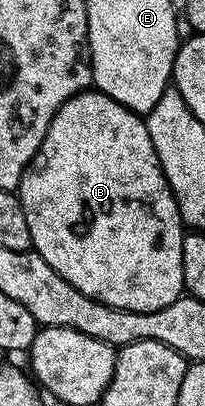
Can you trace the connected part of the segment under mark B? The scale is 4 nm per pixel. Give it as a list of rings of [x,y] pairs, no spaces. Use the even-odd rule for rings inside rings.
[[[92,88],[83,90],[65,104],[61,104],[61,108],[49,124],[49,132],[45,136],[42,148],[35,153],[35,159],[27,165],[21,176],[17,193],[21,208],[25,212],[25,224],[29,224],[29,236],[34,253],[43,257],[45,264],[49,264],[53,272],[69,280],[69,284],[73,284],[77,292],[85,292],[85,296],[101,304],[109,304],[113,308],[121,308],[129,312],[157,312],[157,308],[165,308],[168,304],[173,304],[173,300],[177,300],[184,293],[181,276],[181,244],[185,227],[179,215],[177,200],[165,180],[163,169],[157,160],[157,152],[153,148],[153,140],[149,140],[146,121],[129,108],[117,104],[117,100]]]

